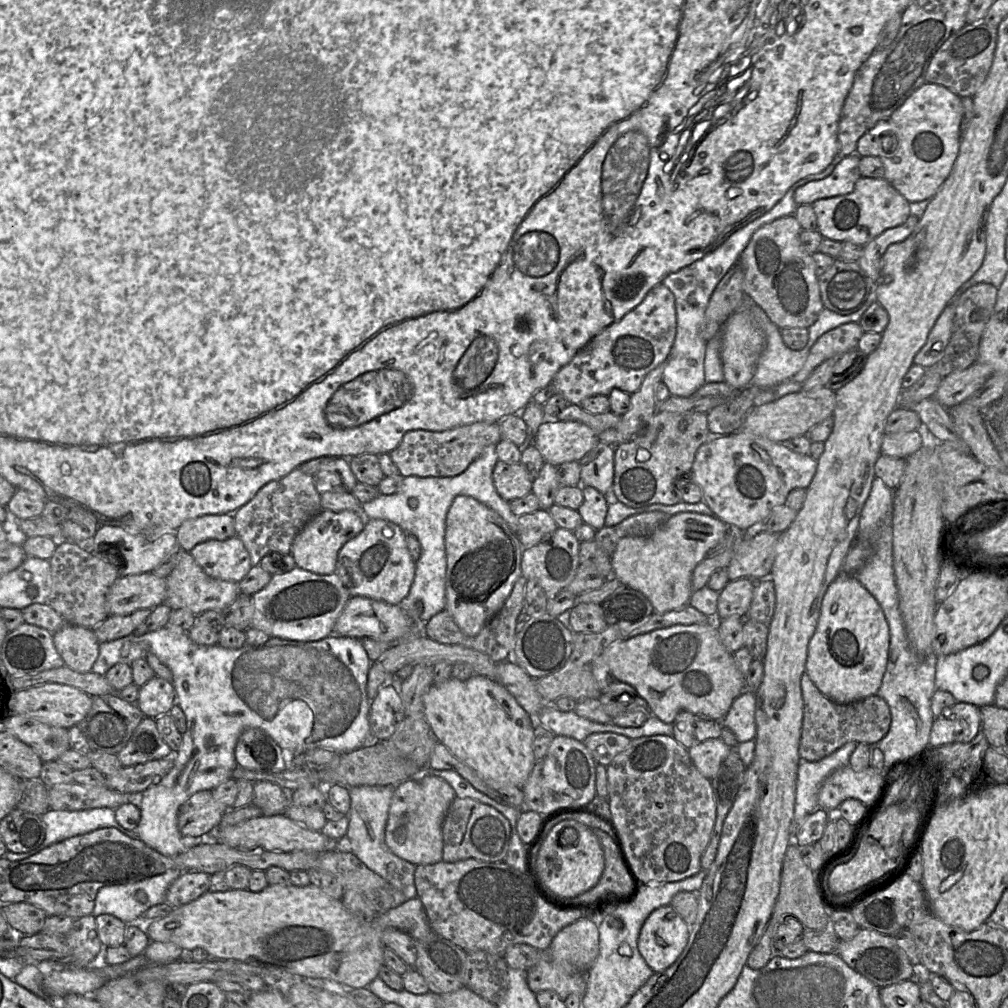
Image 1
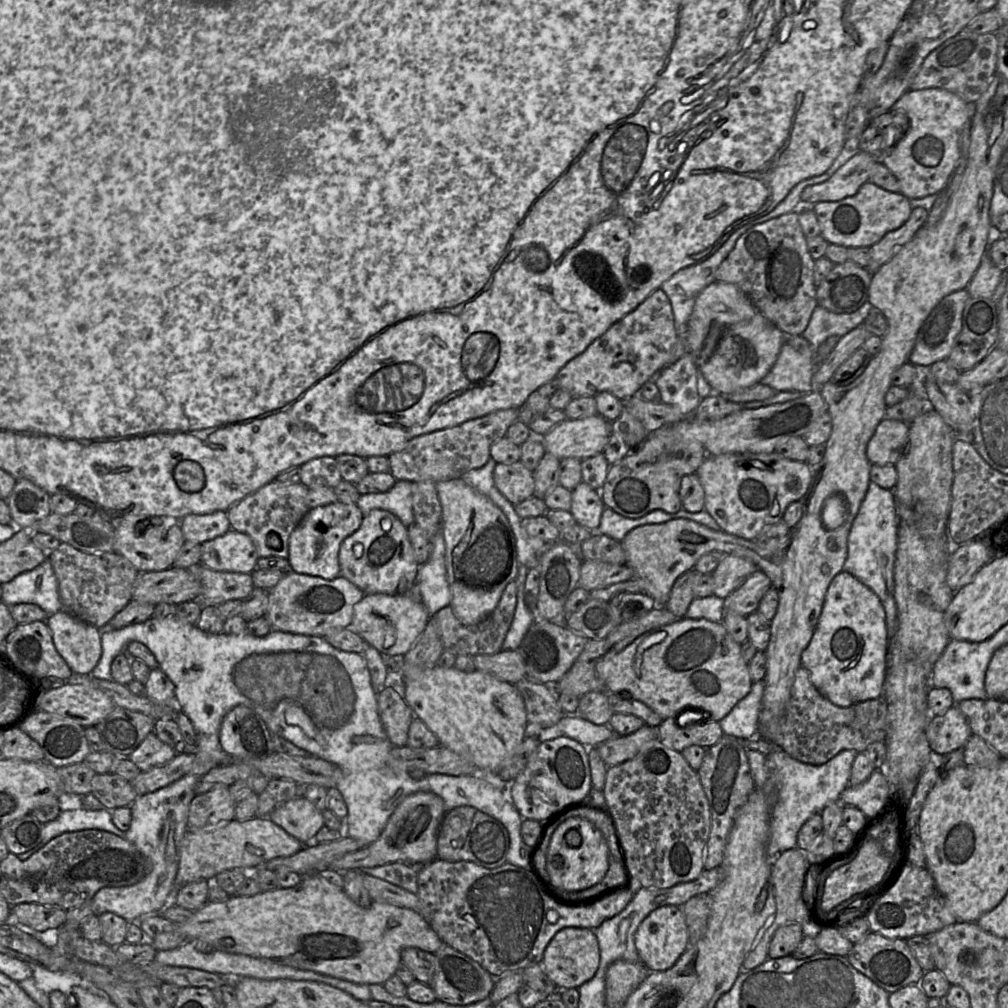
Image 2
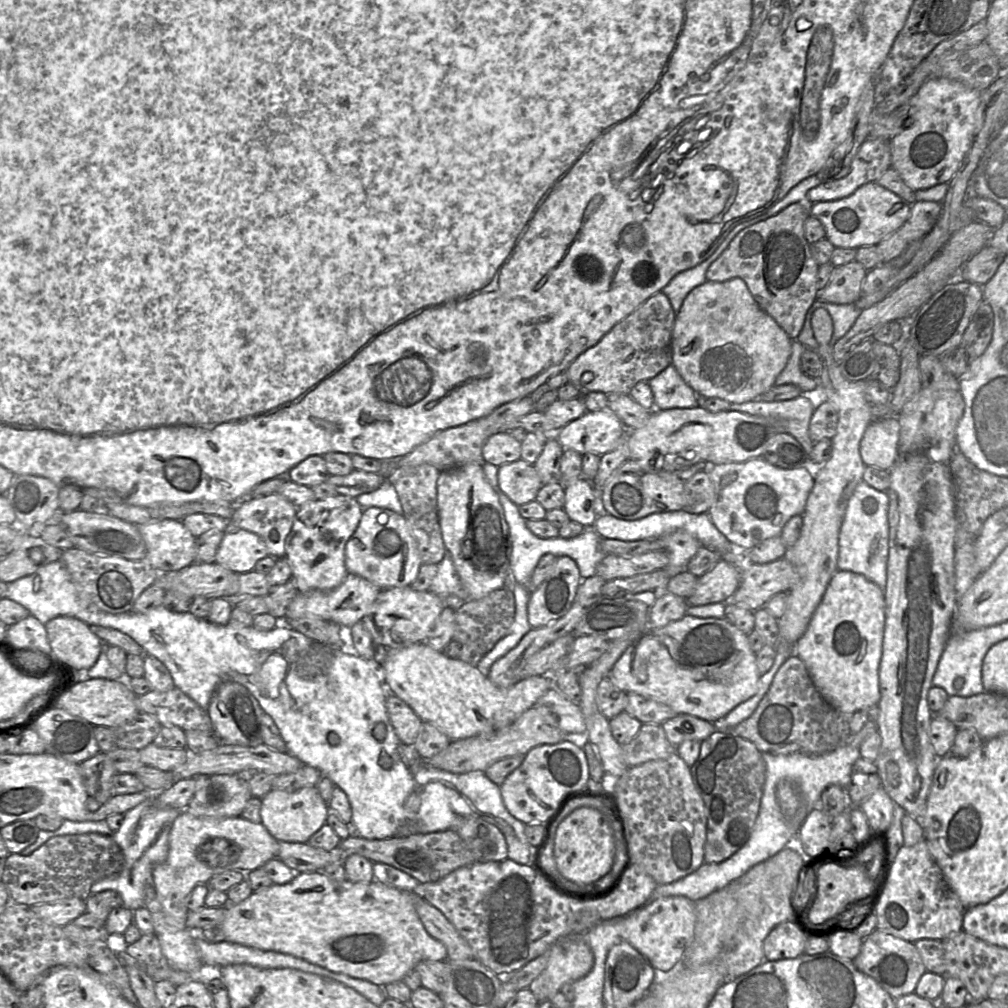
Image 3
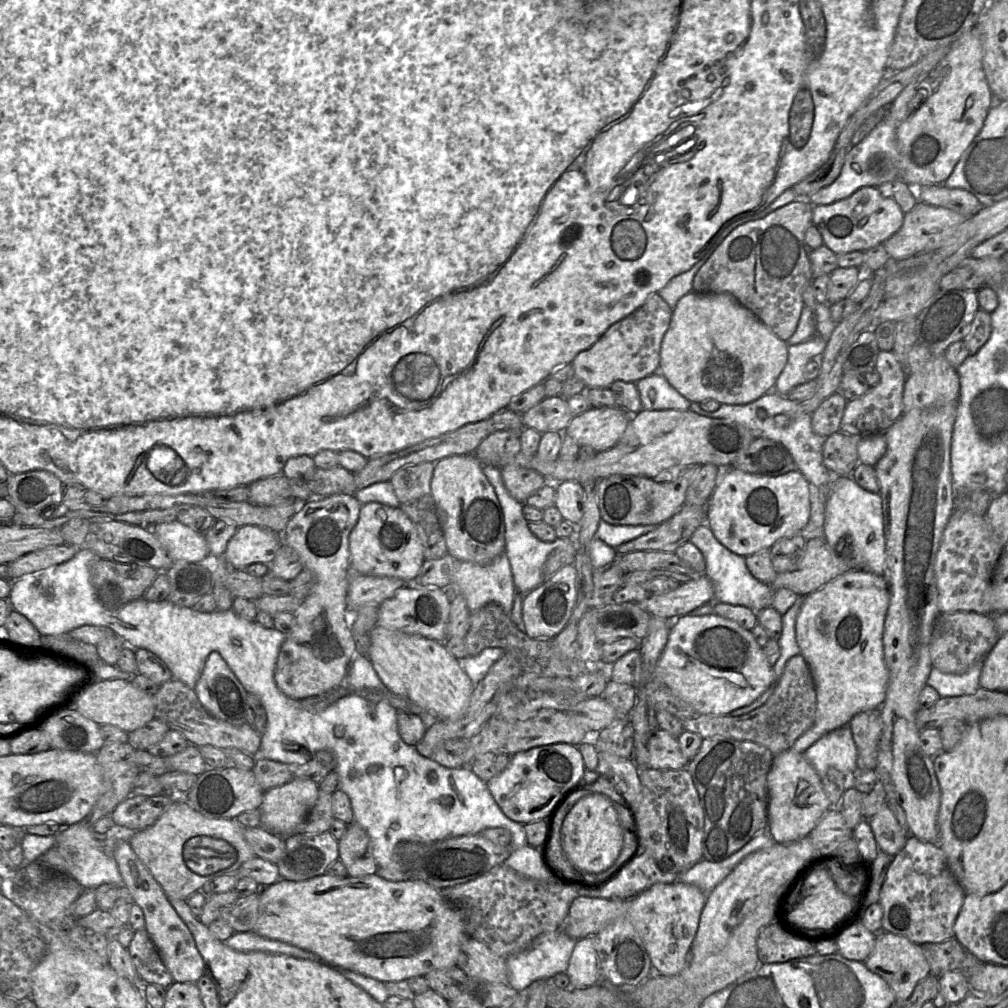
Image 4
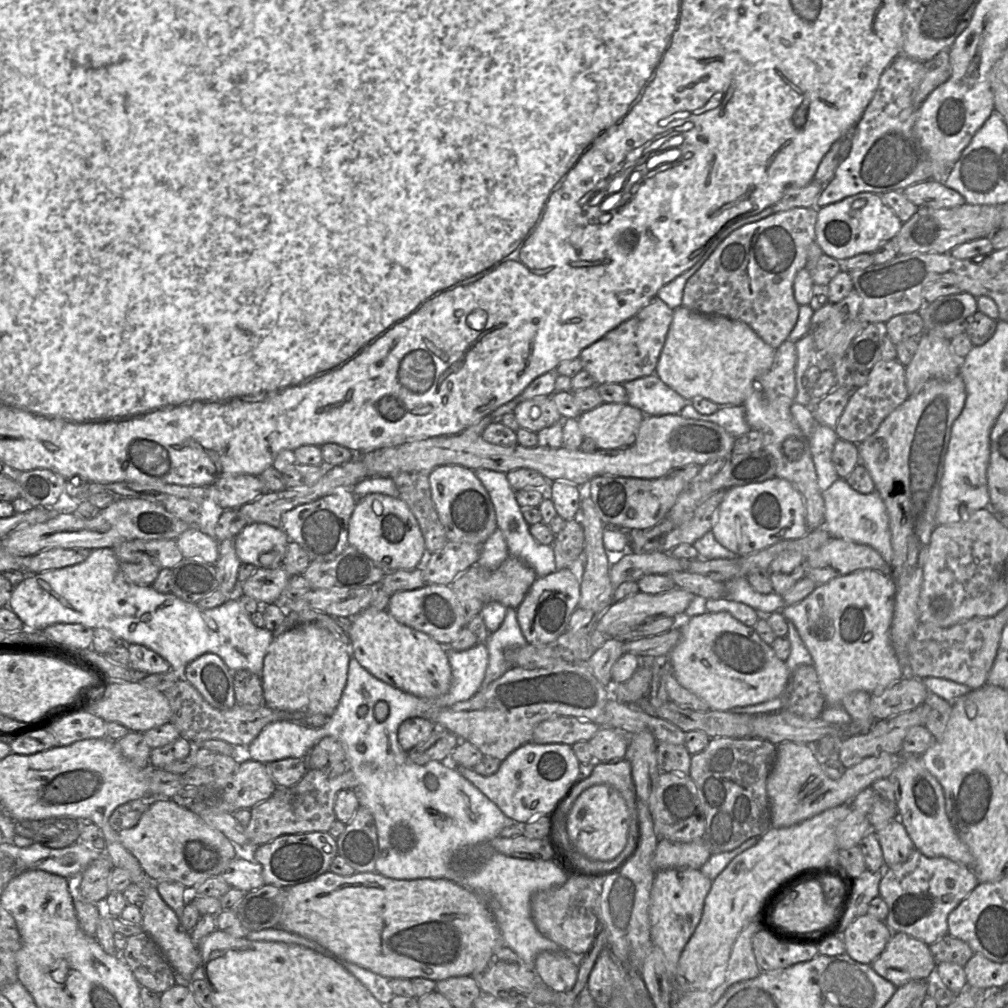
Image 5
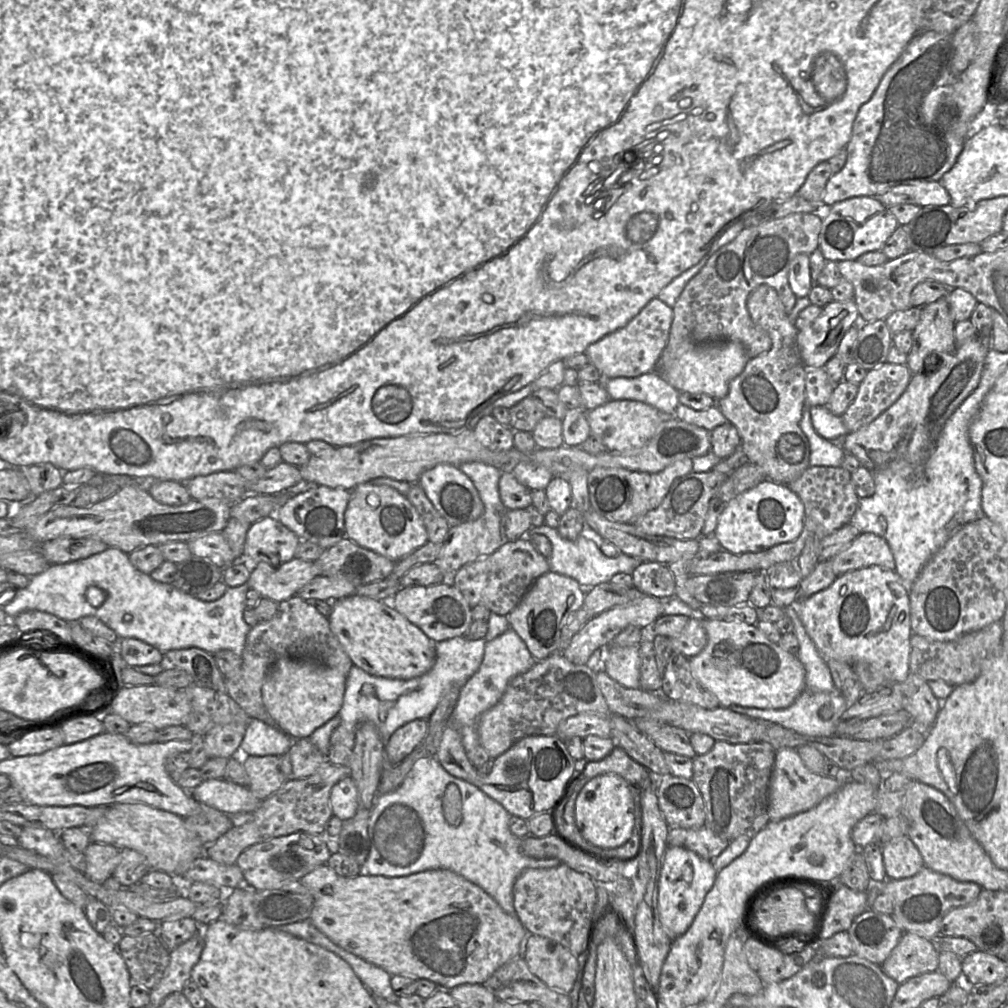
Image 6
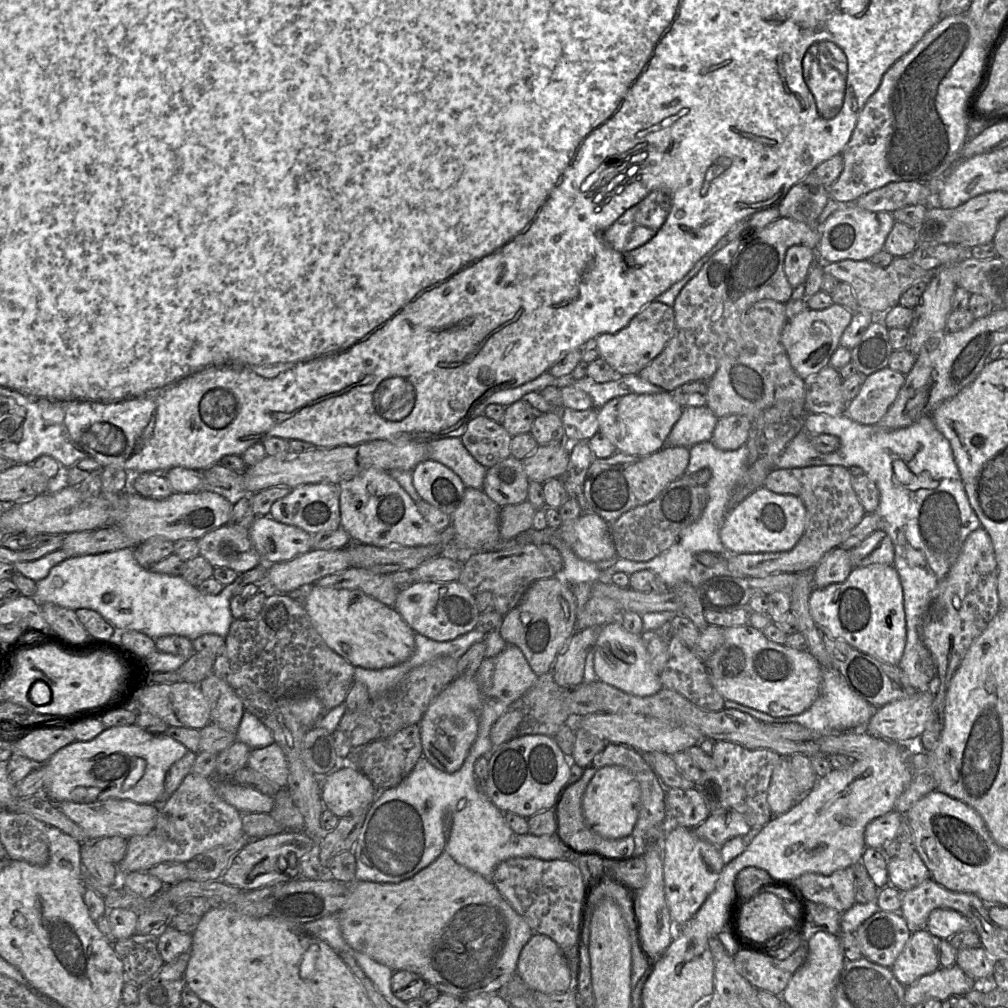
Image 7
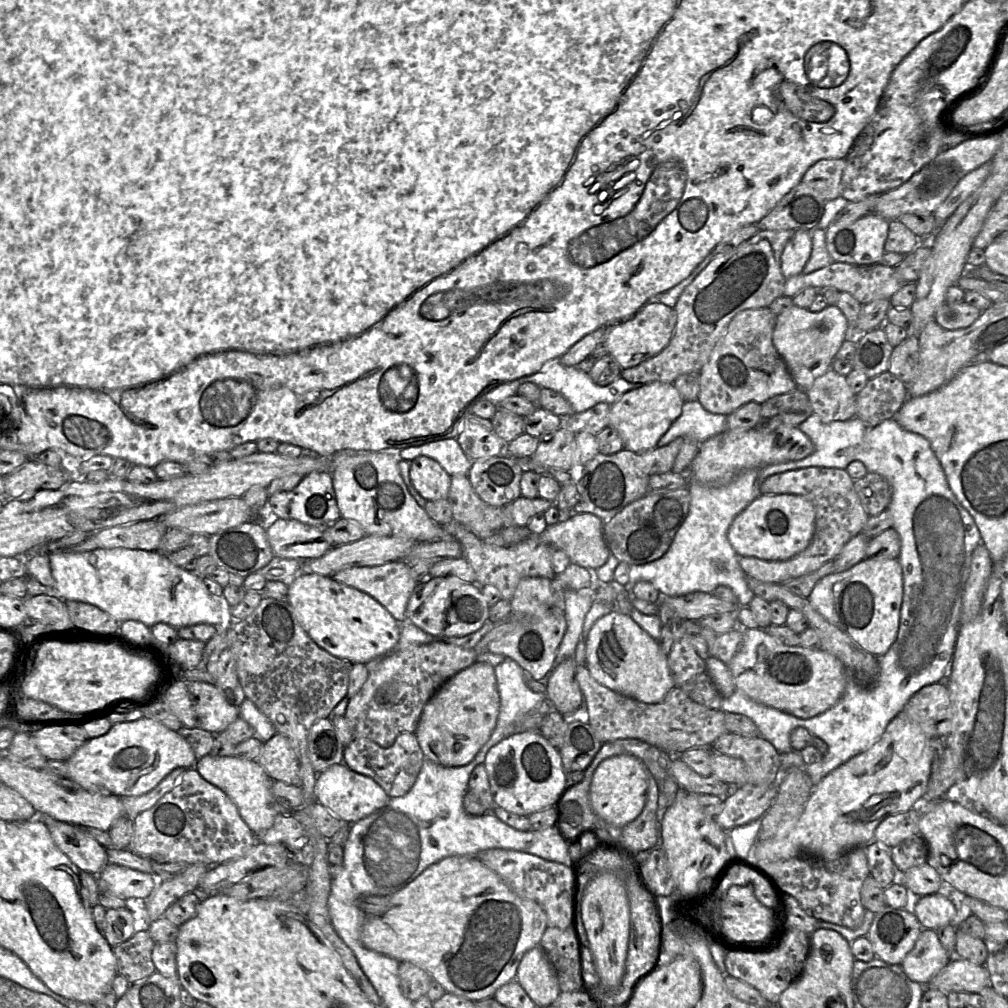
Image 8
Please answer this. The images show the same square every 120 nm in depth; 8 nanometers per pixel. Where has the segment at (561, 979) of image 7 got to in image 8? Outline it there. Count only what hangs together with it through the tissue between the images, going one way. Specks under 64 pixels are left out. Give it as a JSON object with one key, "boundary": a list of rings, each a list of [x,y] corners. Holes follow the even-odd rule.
{"boundary":[[[540,945],[523,955],[515,979],[537,1007],[551,1005],[560,994],[555,969]]]}

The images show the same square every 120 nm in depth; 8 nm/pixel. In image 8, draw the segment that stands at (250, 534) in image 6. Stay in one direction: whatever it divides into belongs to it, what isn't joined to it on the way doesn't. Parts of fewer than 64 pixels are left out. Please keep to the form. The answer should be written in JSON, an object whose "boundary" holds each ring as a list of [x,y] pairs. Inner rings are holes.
{"boundary":[[[260,516],[258,522],[266,529],[268,542],[275,557],[312,560],[331,549],[323,536],[323,528],[277,516]]]}

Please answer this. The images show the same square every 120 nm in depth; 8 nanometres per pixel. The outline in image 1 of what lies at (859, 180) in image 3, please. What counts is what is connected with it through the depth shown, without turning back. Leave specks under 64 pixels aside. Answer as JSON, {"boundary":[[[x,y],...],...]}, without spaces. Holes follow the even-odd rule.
{"boundary":[[[856,153],[843,157],[829,176],[799,187],[794,194],[795,202],[797,205],[812,205],[822,198],[851,193],[861,177],[859,162],[860,156]]]}

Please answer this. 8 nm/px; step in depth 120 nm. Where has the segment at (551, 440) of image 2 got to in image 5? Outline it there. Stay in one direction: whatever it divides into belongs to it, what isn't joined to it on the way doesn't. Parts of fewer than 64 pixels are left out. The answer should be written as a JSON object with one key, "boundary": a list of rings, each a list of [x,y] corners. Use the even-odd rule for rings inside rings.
{"boundary":[[[605,403],[578,417],[584,437],[591,438],[599,449],[627,447],[637,436],[646,415],[628,403]]]}

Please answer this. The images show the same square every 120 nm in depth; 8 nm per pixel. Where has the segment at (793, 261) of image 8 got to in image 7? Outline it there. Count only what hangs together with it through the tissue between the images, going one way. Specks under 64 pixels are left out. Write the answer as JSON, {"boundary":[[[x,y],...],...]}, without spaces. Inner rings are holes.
{"boundary":[[[793,245],[786,251],[784,272],[792,288],[805,283],[810,267],[817,259],[817,253],[804,245]]]}

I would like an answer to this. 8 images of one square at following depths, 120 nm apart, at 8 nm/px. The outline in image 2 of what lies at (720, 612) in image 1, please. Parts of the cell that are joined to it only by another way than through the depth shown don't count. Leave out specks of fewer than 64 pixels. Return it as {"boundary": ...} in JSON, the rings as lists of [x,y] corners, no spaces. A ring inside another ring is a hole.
{"boundary":[[[761,569],[749,575],[725,599],[725,611],[747,616],[755,612],[764,594],[772,587],[768,575]]]}

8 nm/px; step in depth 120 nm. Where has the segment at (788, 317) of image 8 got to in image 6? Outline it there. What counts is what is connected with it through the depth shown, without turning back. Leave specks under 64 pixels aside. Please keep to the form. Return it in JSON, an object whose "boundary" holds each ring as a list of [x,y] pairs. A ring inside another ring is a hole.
{"boundary":[[[854,300],[832,301],[820,316],[797,333],[797,344],[806,369],[824,368],[836,354],[845,333],[859,322],[859,311]]]}

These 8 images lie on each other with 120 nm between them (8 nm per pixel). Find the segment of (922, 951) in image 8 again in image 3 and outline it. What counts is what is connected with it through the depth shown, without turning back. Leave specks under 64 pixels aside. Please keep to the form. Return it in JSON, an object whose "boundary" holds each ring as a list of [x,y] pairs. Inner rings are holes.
{"boundary":[[[879,929],[863,940],[853,963],[858,970],[874,978],[894,999],[915,992],[920,978],[927,971],[914,943]]]}

